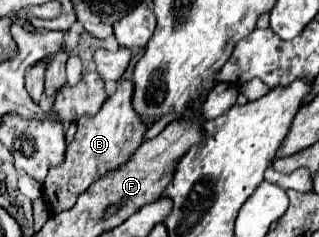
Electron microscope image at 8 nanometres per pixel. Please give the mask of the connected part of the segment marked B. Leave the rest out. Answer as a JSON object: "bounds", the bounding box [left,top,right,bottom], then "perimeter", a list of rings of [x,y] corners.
{"bounds":[44,78,148,214],"perimeter":[[[120,78],[116,82],[116,92],[106,98],[102,108],[94,116],[84,114],[78,120],[76,138],[72,140],[72,144],[66,146],[64,162],[50,168],[44,180],[44,200],[54,214],[70,210],[76,204],[76,198],[84,190],[88,190],[88,186],[96,182],[96,178],[102,178],[108,170],[112,170],[112,166],[120,166],[120,162],[126,162],[142,144],[142,136],[148,126],[134,110],[132,94],[134,82],[130,78]]]}

